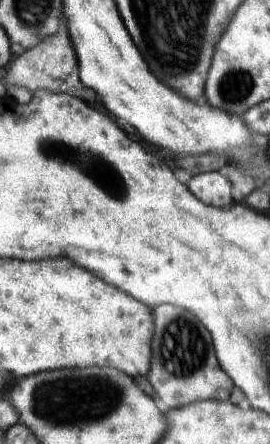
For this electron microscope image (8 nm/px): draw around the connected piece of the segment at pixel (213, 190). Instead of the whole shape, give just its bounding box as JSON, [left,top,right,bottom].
[187,171,231,207]

